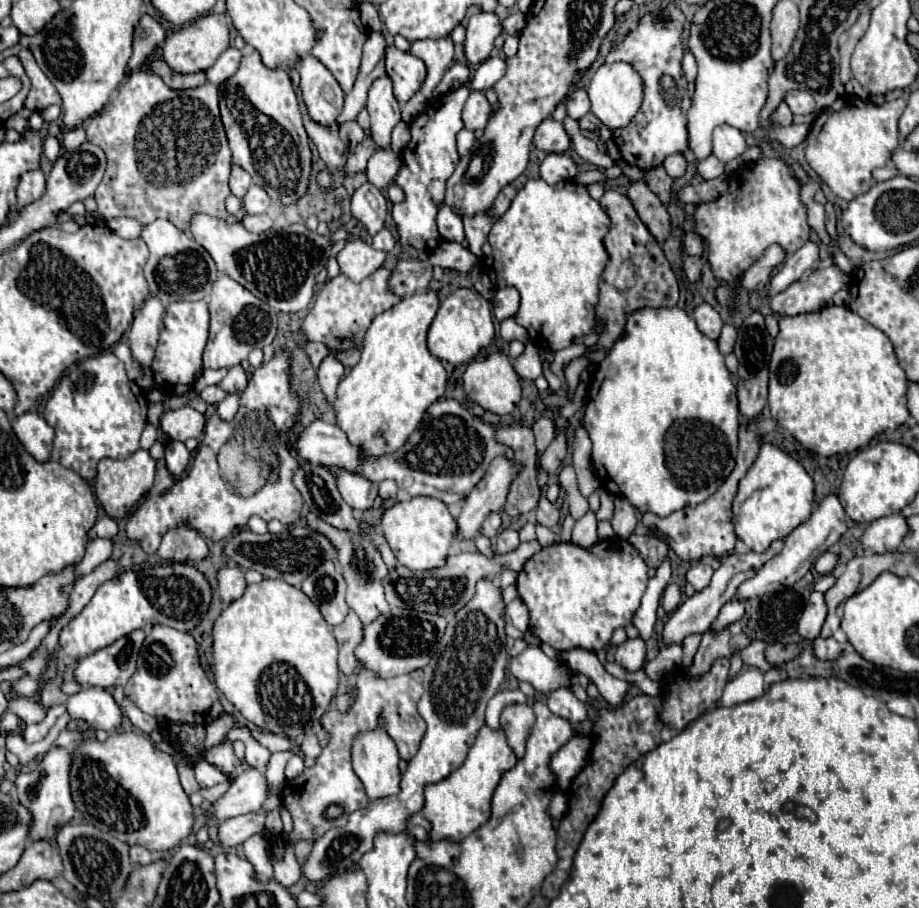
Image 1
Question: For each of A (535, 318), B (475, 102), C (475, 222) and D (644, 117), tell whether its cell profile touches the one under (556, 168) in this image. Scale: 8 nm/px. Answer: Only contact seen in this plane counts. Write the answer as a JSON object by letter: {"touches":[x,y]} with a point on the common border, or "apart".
{"A":{"touches":[554,184]},"B":"apart","C":"apart","D":"apart"}

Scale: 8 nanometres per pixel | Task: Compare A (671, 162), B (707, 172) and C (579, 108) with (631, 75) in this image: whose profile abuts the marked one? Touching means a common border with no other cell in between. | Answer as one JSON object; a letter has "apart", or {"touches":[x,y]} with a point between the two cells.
{"A":"apart","B":"apart","C":{"touches":[589,100]}}

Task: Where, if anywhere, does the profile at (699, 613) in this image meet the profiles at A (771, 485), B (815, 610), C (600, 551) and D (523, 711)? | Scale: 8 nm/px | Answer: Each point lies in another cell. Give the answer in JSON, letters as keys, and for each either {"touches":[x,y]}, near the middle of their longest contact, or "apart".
{"A":{"touches":[767,547]},"B":"apart","C":"apart","D":"apart"}

